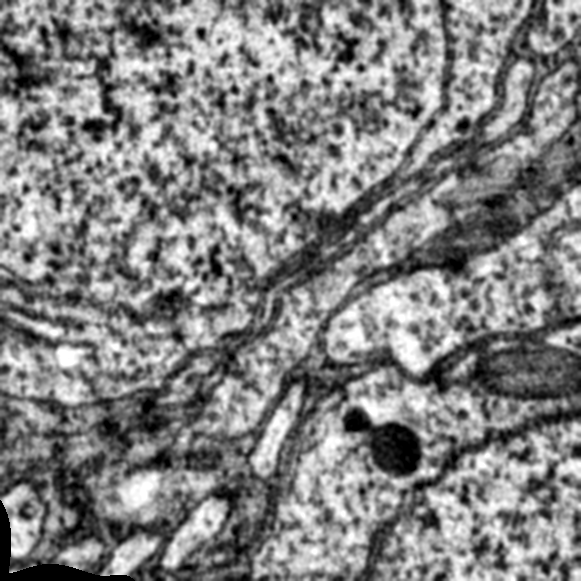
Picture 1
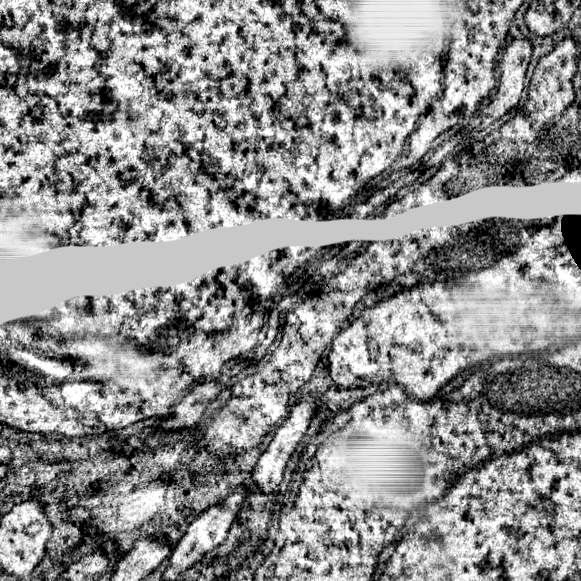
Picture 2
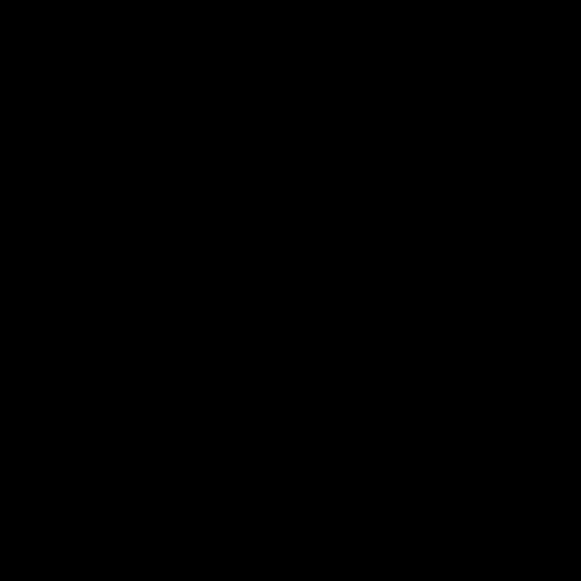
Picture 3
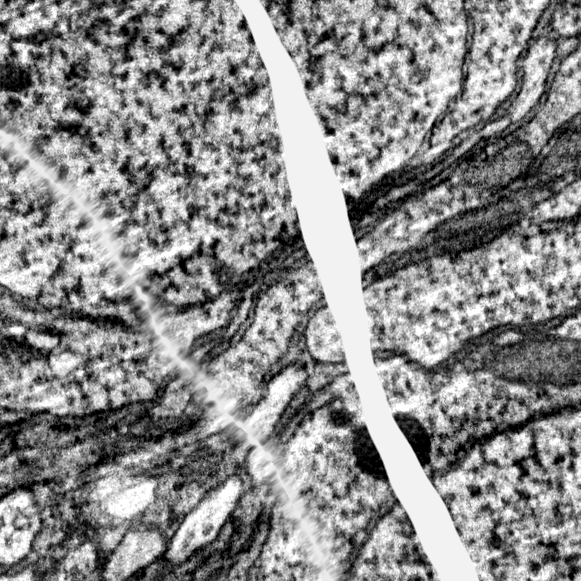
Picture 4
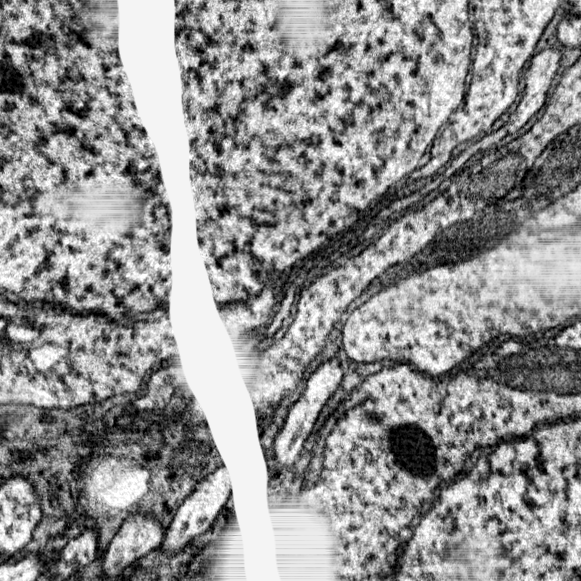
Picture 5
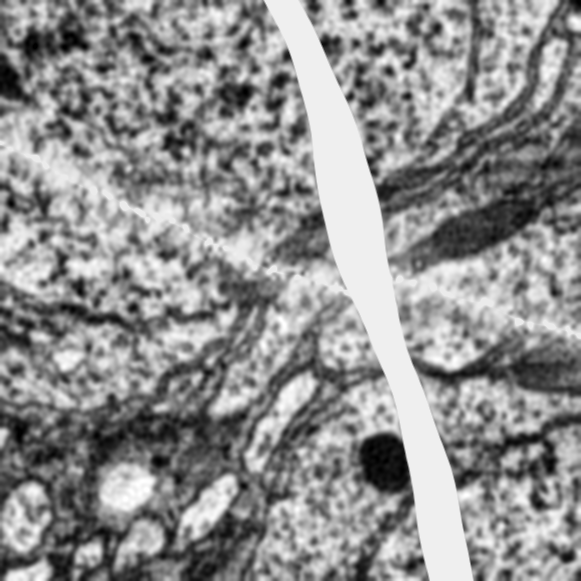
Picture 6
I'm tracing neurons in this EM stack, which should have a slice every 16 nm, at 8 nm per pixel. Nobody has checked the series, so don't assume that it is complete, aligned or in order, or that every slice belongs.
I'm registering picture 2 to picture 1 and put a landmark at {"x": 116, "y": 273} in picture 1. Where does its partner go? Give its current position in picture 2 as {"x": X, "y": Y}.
{"x": 121, "y": 301}

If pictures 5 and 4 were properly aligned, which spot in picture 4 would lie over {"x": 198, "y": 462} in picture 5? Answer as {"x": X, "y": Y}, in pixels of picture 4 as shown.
{"x": 209, "y": 470}

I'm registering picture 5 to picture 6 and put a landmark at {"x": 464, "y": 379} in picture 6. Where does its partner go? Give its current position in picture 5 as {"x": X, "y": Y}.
{"x": 453, "y": 380}

